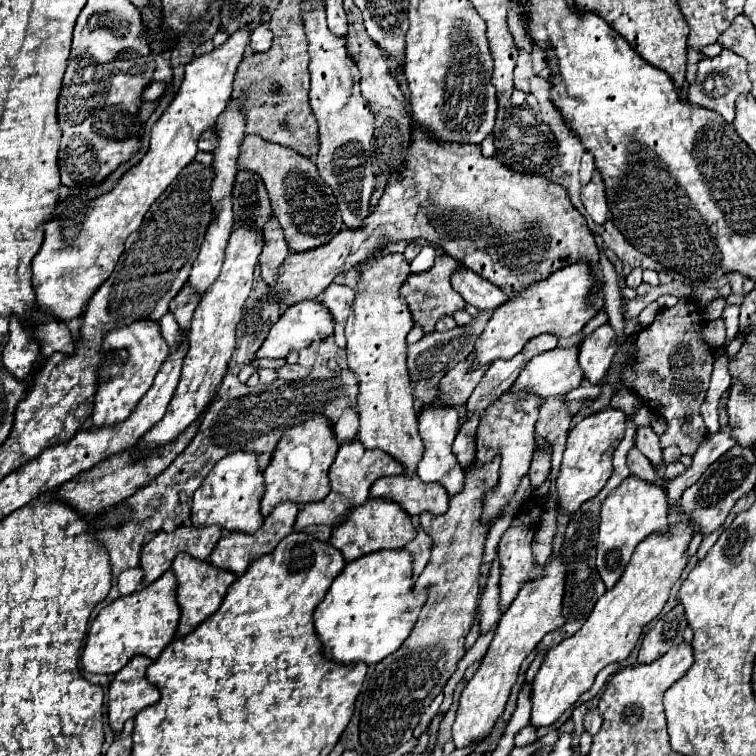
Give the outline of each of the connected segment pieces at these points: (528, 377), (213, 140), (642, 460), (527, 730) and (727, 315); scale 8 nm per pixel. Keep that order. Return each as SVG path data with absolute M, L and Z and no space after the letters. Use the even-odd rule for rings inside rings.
M578 347L540 353L538 357L528 361L510 391L514 395L538 395L540 399L564 395L576 389L582 381L582 371L576 359Z
M204 131L202 137L200 137L200 141L198 141L198 147L200 147L202 151L214 151L216 143L218 143L218 137L216 137L212 131Z
M636 447L628 453L628 467L630 467L632 475L636 475L642 481L648 481L648 483L656 481L656 469L654 469L654 465Z
M524 727L524 729L520 729L520 731L516 733L514 743L516 743L516 747L526 747L526 745L534 743L536 739L538 739L538 737L536 737L536 731L534 731L532 727Z
M736 305L726 307L724 313L722 313L722 317L724 317L724 321L726 321L726 333L728 333L726 345L728 345L728 343L732 343L734 337L738 335L738 307L736 307Z

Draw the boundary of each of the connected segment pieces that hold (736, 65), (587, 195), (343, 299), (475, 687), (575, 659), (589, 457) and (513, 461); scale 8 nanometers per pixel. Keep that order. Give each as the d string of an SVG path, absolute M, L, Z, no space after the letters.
M722 51L718 57L704 57L698 63L696 83L692 83L688 89L688 103L704 107L704 109L712 109L726 123L732 123L734 121L734 103L736 103L738 95L748 93L748 91L750 91L750 83L748 83L748 75L746 75L744 59L732 51Z
M596 171L588 185L582 187L582 203L588 215L598 223L604 225L608 219L608 203L606 203L606 189L600 173Z
M332 283L322 297L322 305L332 313L332 317L338 323L346 323L350 307L352 307L352 299L354 299L354 289L346 287L346 285L336 285Z
M550 559L544 567L544 575L532 583L526 583L518 597L512 601L512 605L506 609L506 613L500 617L494 639L486 651L486 655L480 661L480 667L476 669L474 677L466 683L460 705L456 711L456 721L452 725L452 741L456 749L470 749L476 747L478 741L486 739L490 731L494 729L494 723L502 715L510 689L516 683L518 671L522 661L530 655L530 651L540 643L540 639L560 627L564 623L564 617L560 613L560 603L564 595L564 565L562 559Z
M678 523L676 527L670 527L668 535L650 535L640 541L620 583L598 599L582 629L546 653L544 663L532 681L530 725L534 729L552 727L558 717L562 717L592 687L594 677L606 665L622 663L632 653L644 625L662 611L672 585L682 575L682 569L688 563L686 549L692 533L694 527L690 523Z
M606 407L597 413L584 417L570 433L564 449L560 473L556 477L558 511L574 513L584 501L596 497L612 475L612 451L624 437L624 413L620 409Z
M508 391L494 401L486 413L480 419L478 431L476 431L476 465L482 467L488 461L492 461L496 455L500 455L500 481L488 491L482 499L484 511L482 511L482 523L490 525L494 519L498 519L504 509L508 507L510 499L516 493L516 487L520 485L522 477L528 473L532 453L536 447L536 435L534 435L534 423L538 419L538 409L542 401L540 399L508 399Z

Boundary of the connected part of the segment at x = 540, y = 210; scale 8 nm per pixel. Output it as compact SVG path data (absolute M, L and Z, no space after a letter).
M416 129L412 135L412 147L408 149L404 175L390 177L384 195L380 197L380 203L370 207L372 215L362 219L362 227L344 227L338 235L332 237L330 243L314 247L310 251L290 253L286 257L284 265L280 267L278 285L272 287L274 297L278 297L284 307L290 307L304 299L316 299L316 295L320 295L334 281L336 275L354 269L376 251L380 251L380 247L420 237L444 249L454 259L460 259L460 263L464 263L468 269L488 279L490 283L498 285L500 289L510 289L514 295L524 291L528 285L542 281L562 267L578 261L588 261L592 275L598 275L600 251L594 243L594 235L588 229L586 219L570 203L570 197L562 185L556 185L544 177L508 171L508 167L504 167L498 159L484 157L478 145L440 147L438 143L432 143L432 139L424 139L424 133L420 129Z

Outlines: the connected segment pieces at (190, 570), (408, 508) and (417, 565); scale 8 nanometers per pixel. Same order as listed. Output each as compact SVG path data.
M180 553L174 563L172 563L172 571L178 579L178 587L176 587L176 595L178 595L178 605L180 605L180 627L176 631L176 637L184 637L190 631L196 629L196 625L200 625L206 617L210 617L222 603L226 589L232 585L232 581L236 581L236 575L232 575L226 569L214 569L210 567L208 561L196 561L190 555Z
M418 475L406 477L382 477L370 487L372 499L390 499L396 501L408 515L418 517L428 511L442 515L448 511L448 493L438 483L424 483Z
M418 527L418 535L416 535L416 539L412 541L412 543L408 543L408 547L404 547L408 553L410 553L410 557L412 557L412 581L416 581L418 579L418 575L422 573L422 569L426 567L426 563L428 563L428 557L430 557L430 539L428 539L428 535L422 531L422 527Z

